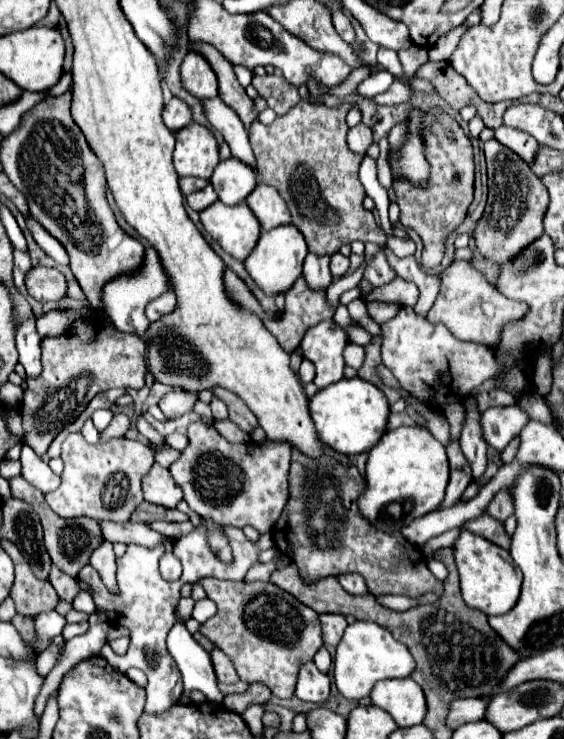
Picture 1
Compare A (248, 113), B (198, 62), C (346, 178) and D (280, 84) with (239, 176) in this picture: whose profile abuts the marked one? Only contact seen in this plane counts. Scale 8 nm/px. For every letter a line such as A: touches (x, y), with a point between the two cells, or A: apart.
A: apart
B: apart
C: touches (257, 174)
D: apart

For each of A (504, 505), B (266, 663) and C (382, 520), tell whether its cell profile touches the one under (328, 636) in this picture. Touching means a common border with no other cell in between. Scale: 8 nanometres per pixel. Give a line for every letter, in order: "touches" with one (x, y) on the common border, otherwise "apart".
A: apart
B: touches (320, 629)
C: apart

